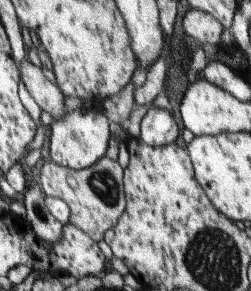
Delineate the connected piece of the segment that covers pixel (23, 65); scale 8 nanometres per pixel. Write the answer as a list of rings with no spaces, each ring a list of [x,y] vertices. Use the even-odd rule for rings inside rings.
[[[23,59],[21,63],[17,63],[17,69],[21,73],[19,75],[21,85],[25,85],[25,89],[35,99],[35,103],[41,107],[41,111],[47,111],[53,117],[61,117],[65,113],[63,93],[61,89],[57,89],[53,83],[49,83],[43,77],[41,67],[35,67],[27,59]]]

